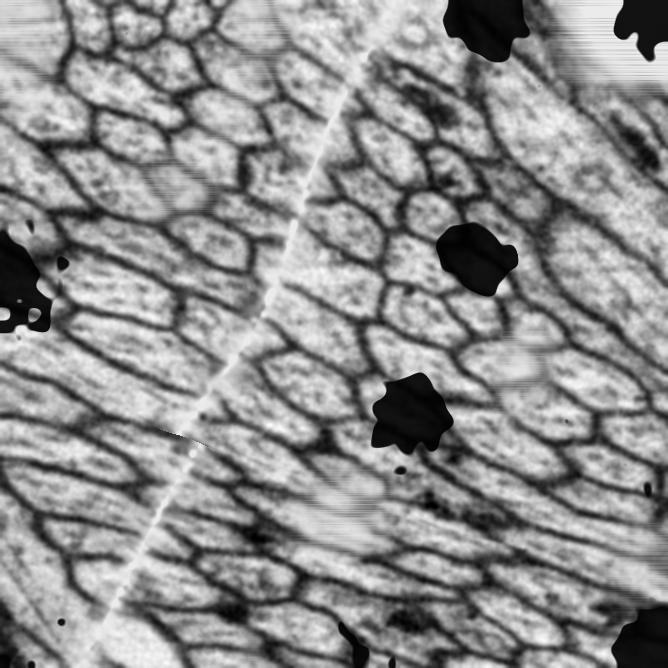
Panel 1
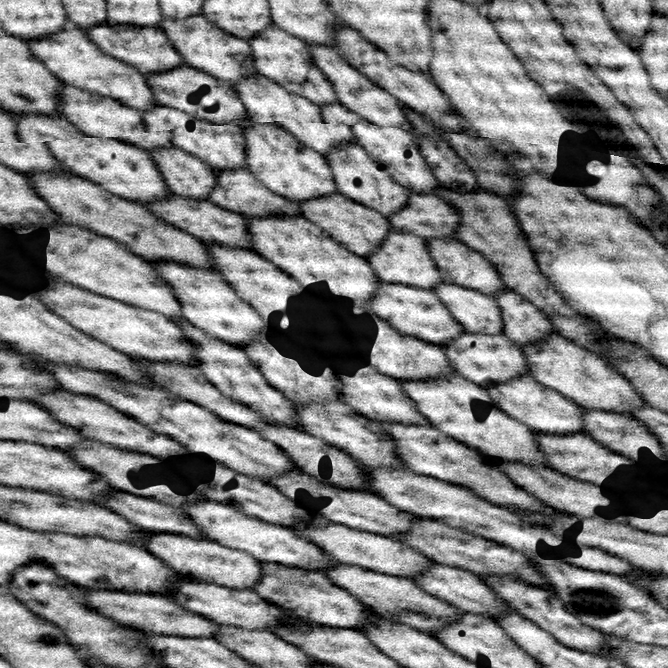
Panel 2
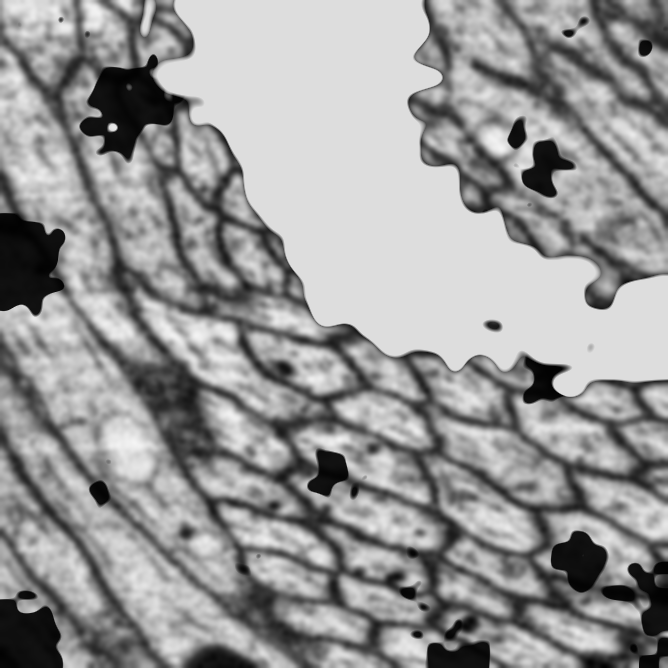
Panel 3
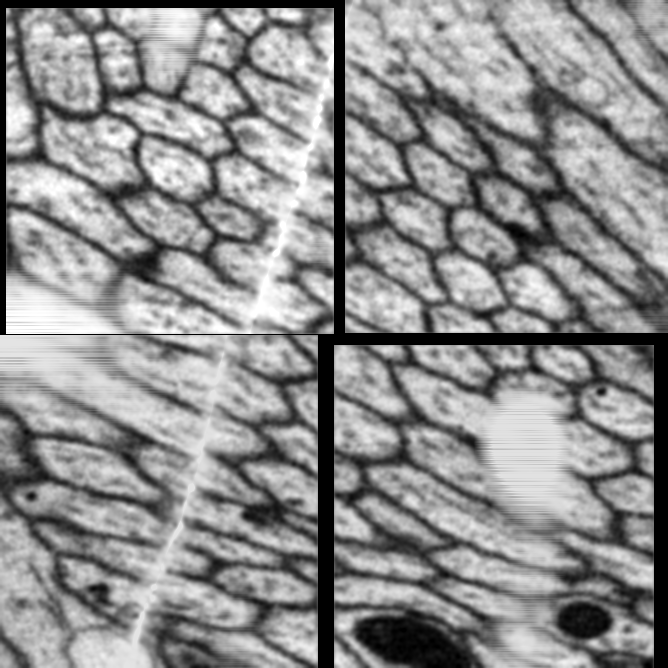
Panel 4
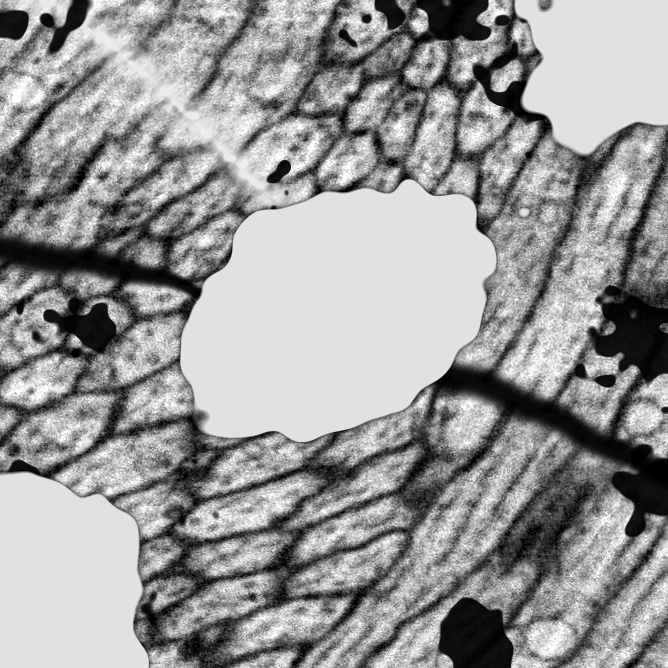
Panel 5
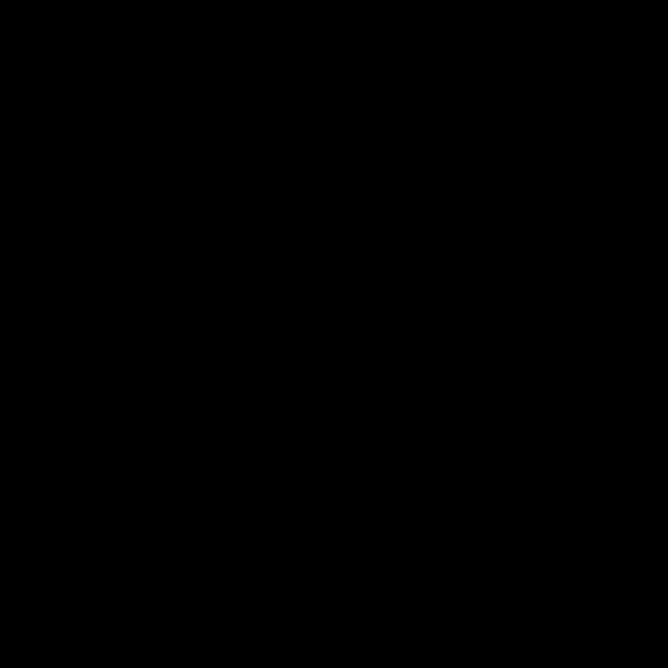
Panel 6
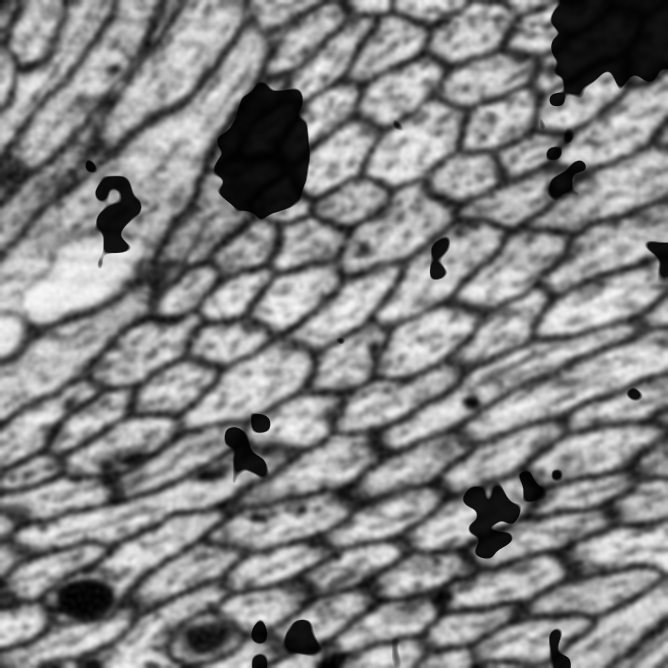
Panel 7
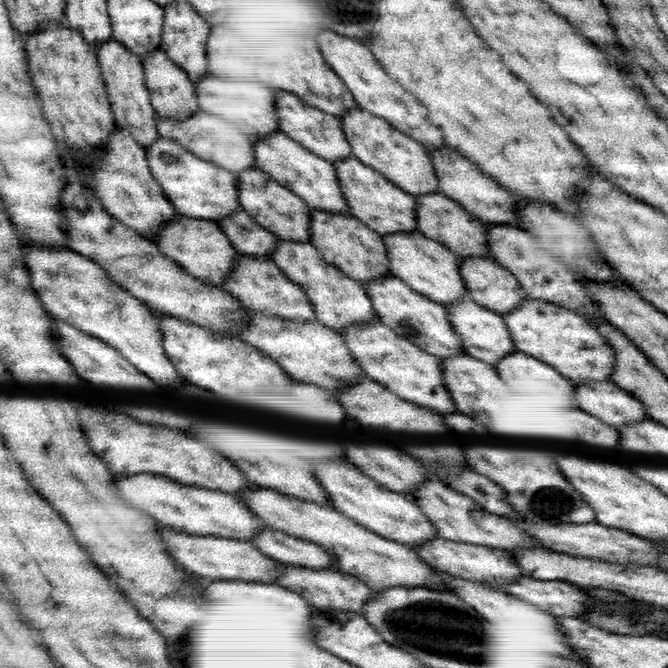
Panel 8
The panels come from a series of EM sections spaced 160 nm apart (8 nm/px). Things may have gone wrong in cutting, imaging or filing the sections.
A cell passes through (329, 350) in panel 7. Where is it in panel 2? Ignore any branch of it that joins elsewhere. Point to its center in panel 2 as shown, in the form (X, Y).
(374, 396)

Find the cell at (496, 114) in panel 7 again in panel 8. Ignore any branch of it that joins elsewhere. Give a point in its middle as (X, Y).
(272, 206)

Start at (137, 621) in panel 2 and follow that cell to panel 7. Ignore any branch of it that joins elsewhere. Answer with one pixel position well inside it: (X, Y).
(592, 597)

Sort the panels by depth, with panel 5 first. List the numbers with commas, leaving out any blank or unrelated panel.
5, 3, 8, 4, 1, 2, 7

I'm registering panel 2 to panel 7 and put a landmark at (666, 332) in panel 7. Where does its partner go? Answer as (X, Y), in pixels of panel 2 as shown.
(14, 333)

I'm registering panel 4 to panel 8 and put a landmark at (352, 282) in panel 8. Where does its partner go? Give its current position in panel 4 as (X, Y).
(367, 252)

